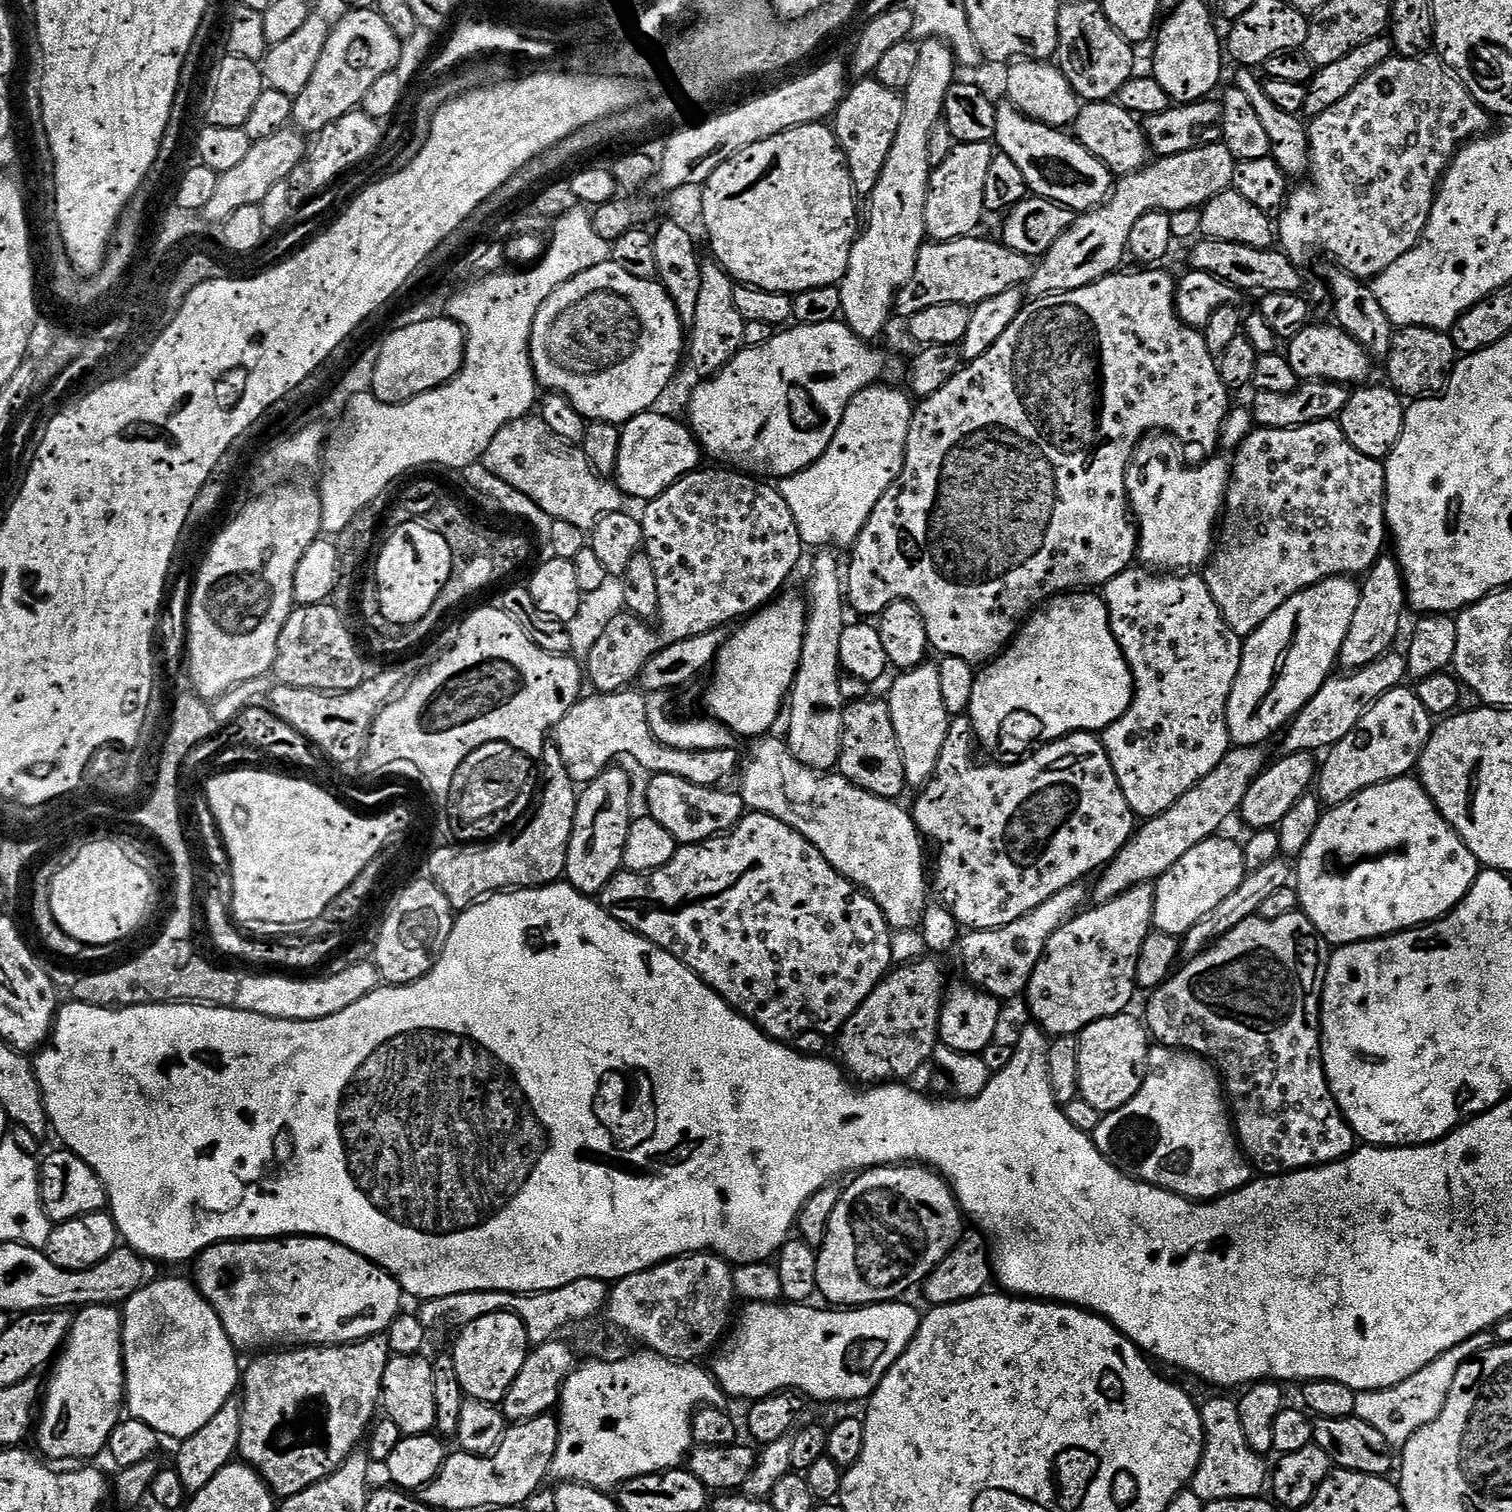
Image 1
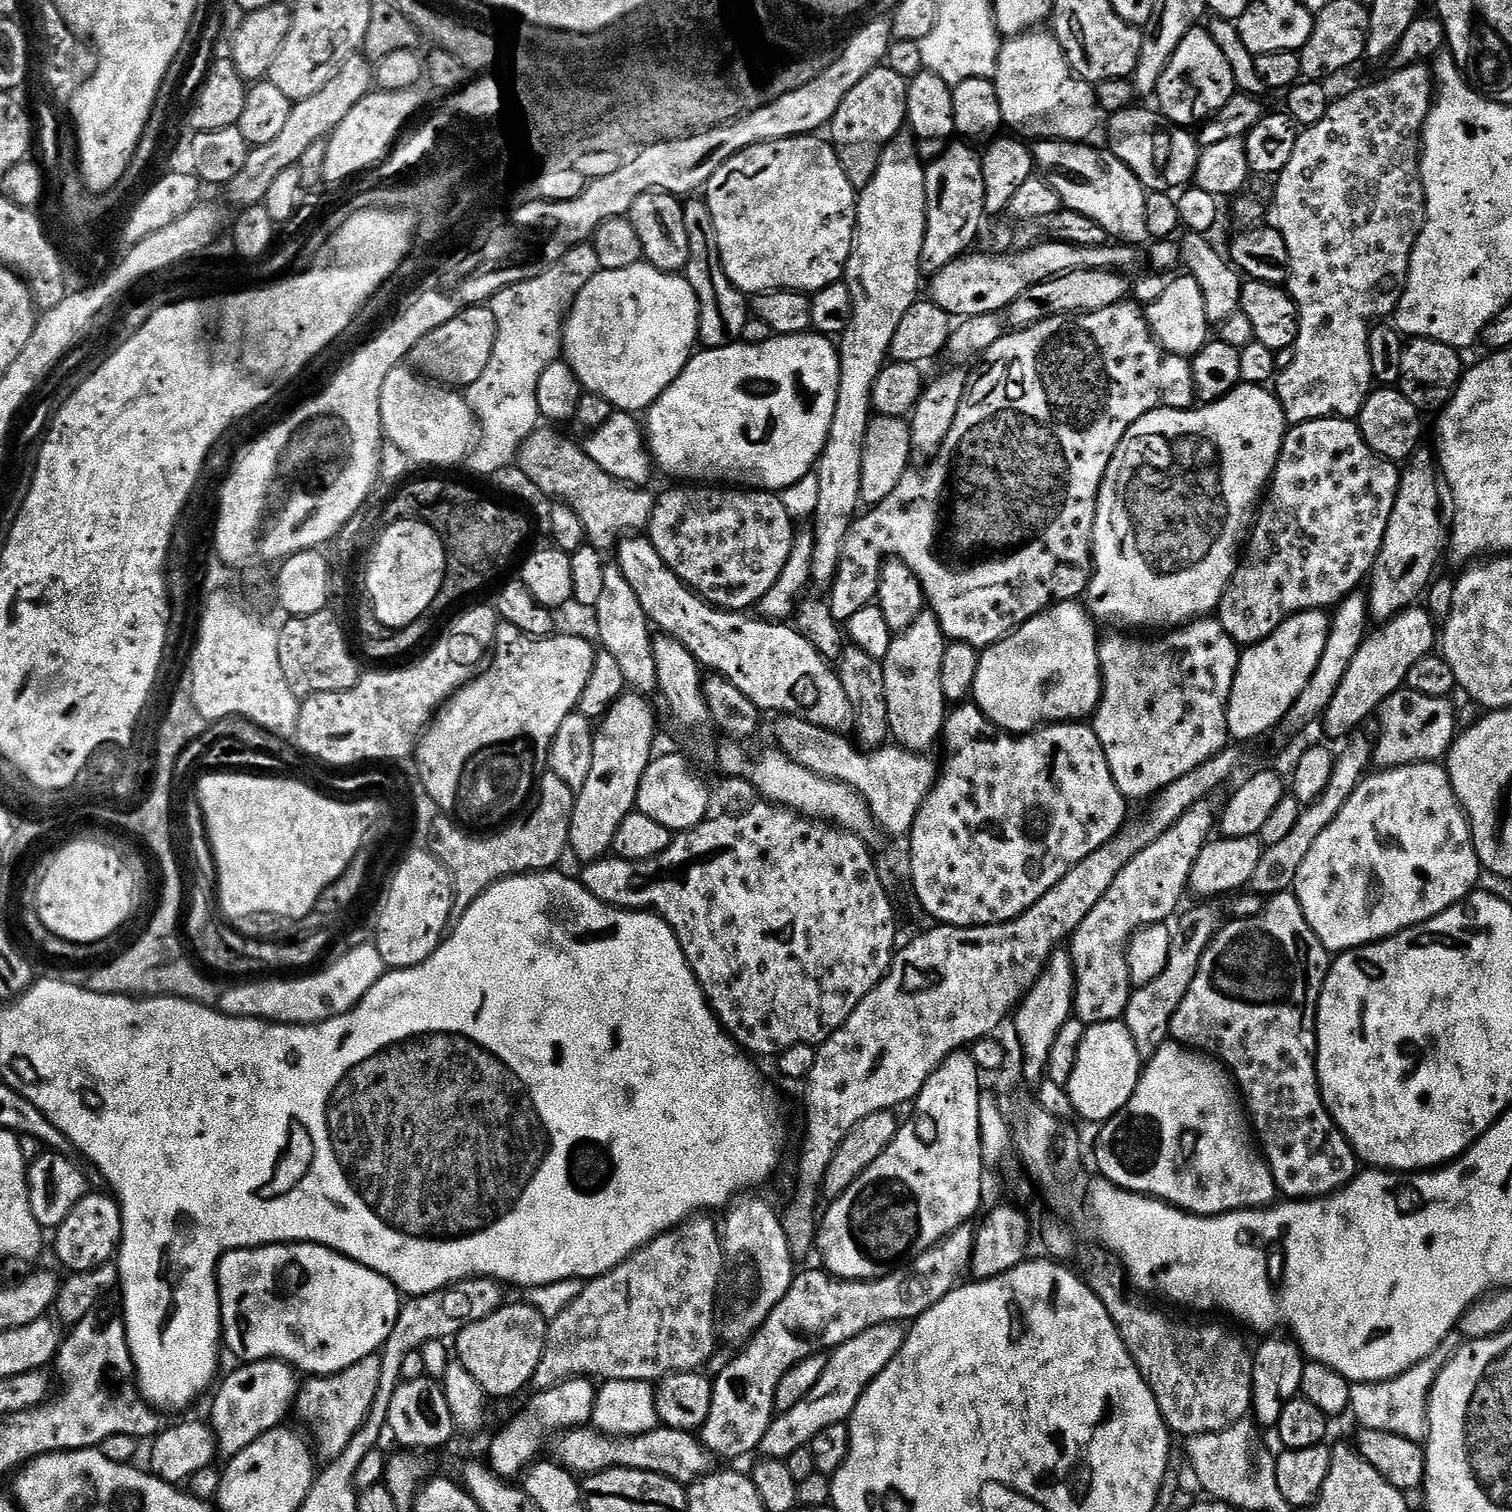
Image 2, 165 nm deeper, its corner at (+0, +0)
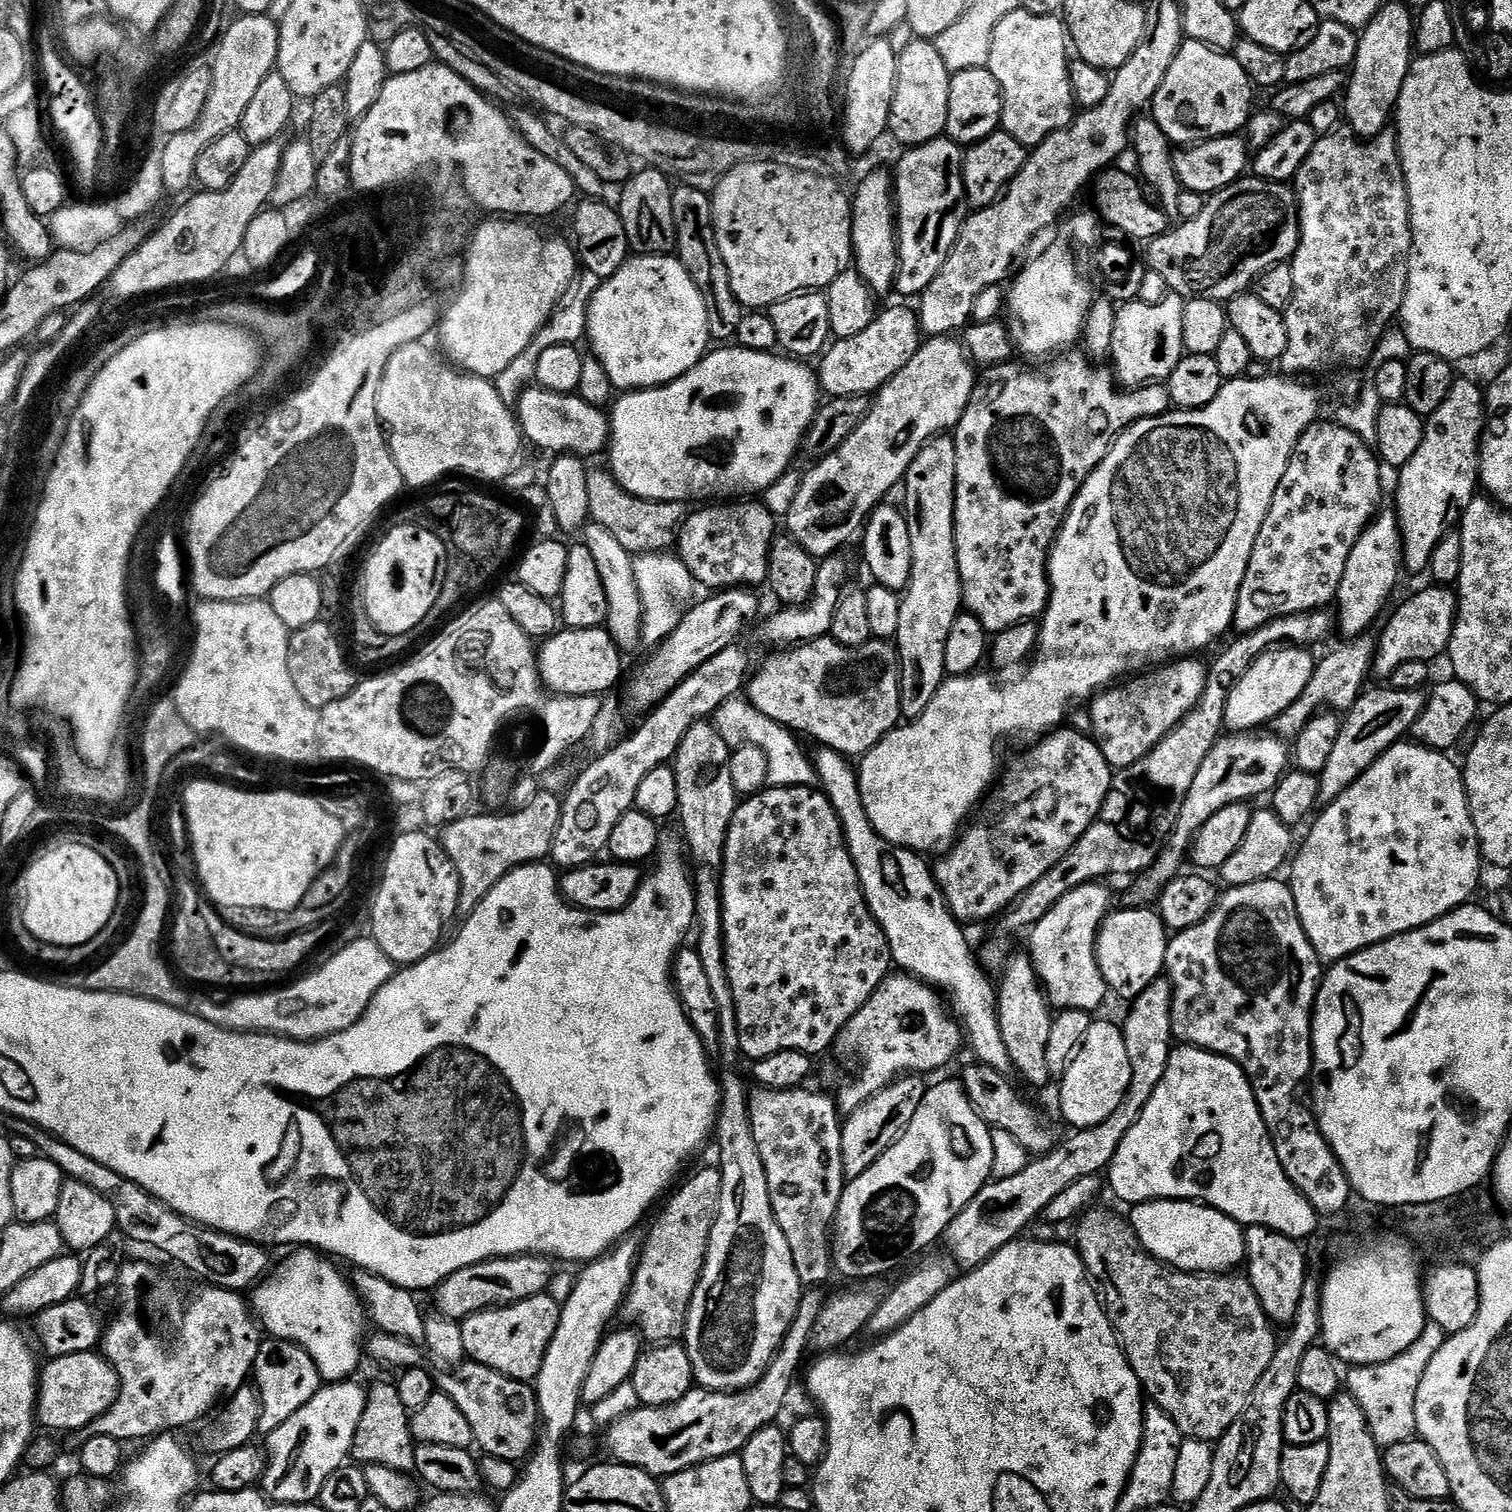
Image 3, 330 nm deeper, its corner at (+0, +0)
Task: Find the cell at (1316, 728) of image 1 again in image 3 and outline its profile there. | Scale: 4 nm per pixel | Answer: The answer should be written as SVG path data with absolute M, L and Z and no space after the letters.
M1431 586L1416 592L1405 604L1396 608L1392 617L1383 621L1384 629L1378 632L1376 642L1375 675L1390 678L1402 662L1418 662L1419 660L1435 661L1435 656L1443 657L1448 650L1452 637L1452 627L1456 621L1457 595L1451 587Z

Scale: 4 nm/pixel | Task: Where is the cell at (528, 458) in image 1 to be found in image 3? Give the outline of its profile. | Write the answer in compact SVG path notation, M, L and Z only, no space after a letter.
M589 471L588 489L590 490L590 520L598 526L606 526L621 546L633 554L646 552L668 552L677 543L680 525L684 523L686 508L679 500L643 500L632 496L612 477L611 471Z

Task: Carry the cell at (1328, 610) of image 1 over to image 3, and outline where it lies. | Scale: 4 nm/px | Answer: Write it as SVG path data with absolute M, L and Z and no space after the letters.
M1277 646L1261 654L1228 693L1225 725L1233 733L1246 732L1283 717L1284 711L1303 697L1306 682L1310 682L1310 674L1316 668L1316 660L1308 652L1311 651L1304 646Z

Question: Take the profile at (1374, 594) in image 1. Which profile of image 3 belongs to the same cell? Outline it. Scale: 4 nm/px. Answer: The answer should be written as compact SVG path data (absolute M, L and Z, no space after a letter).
M1453 379L1450 386L1450 394L1446 394L1446 402L1442 402L1442 406L1438 406L1438 410L1434 410L1434 414L1427 417L1424 421L1424 437L1422 438L1422 446L1418 446L1418 454L1414 454L1414 458L1410 458L1410 462L1406 462L1404 468L1399 469L1398 476L1400 481L1396 484L1396 505L1394 511L1396 519L1400 522L1400 536L1404 540L1404 563L1403 567L1408 568L1412 572L1423 573L1427 569L1430 562L1430 554L1434 554L1434 546L1438 546L1438 542L1442 542L1442 538L1450 530L1450 526L1455 525L1459 521L1464 507L1474 499L1475 488L1478 488L1478 473L1480 471L1480 437L1484 435L1486 427L1486 392L1483 387L1479 388L1472 380Z

